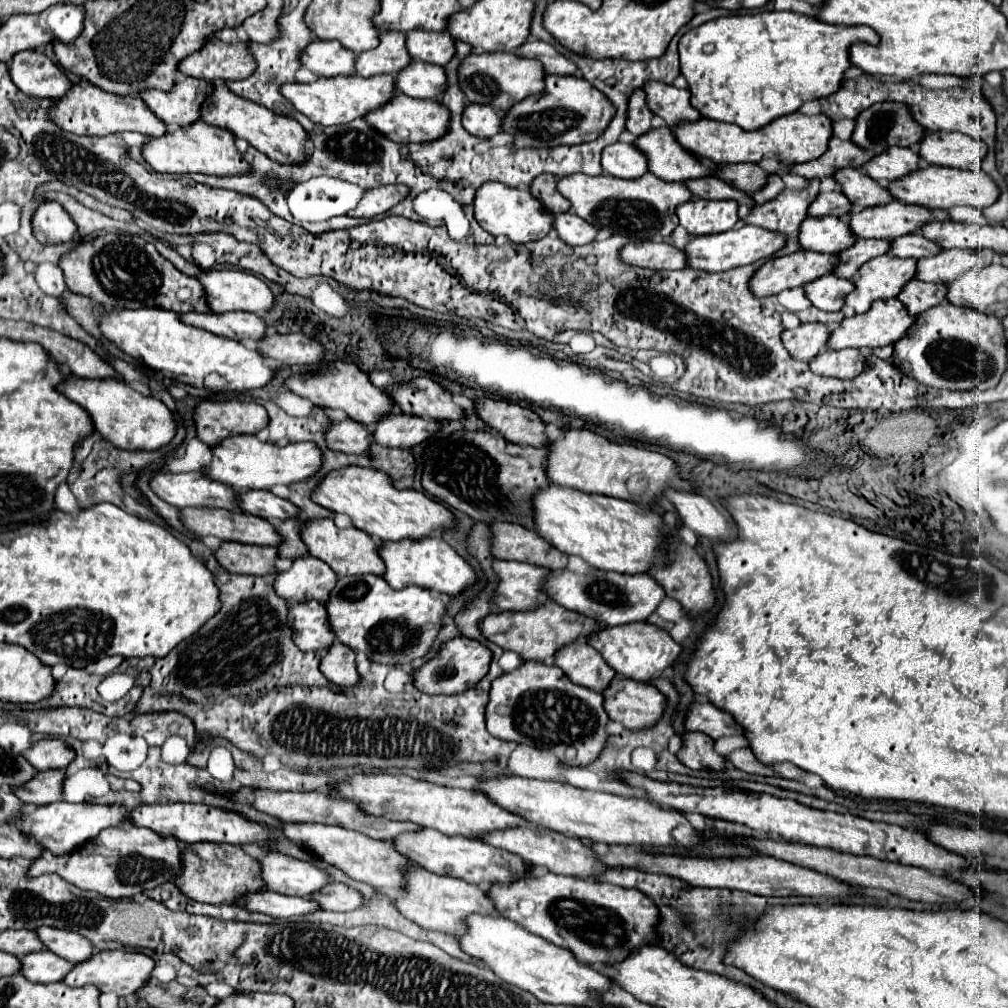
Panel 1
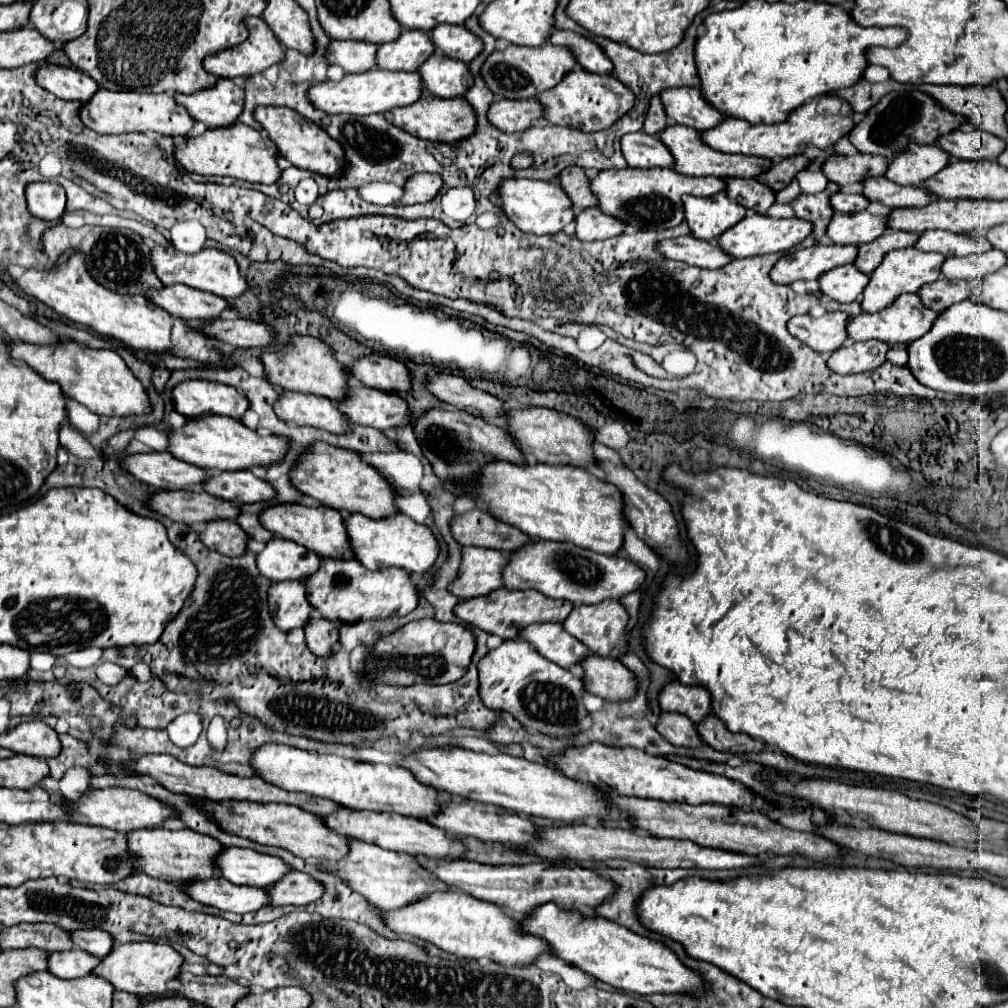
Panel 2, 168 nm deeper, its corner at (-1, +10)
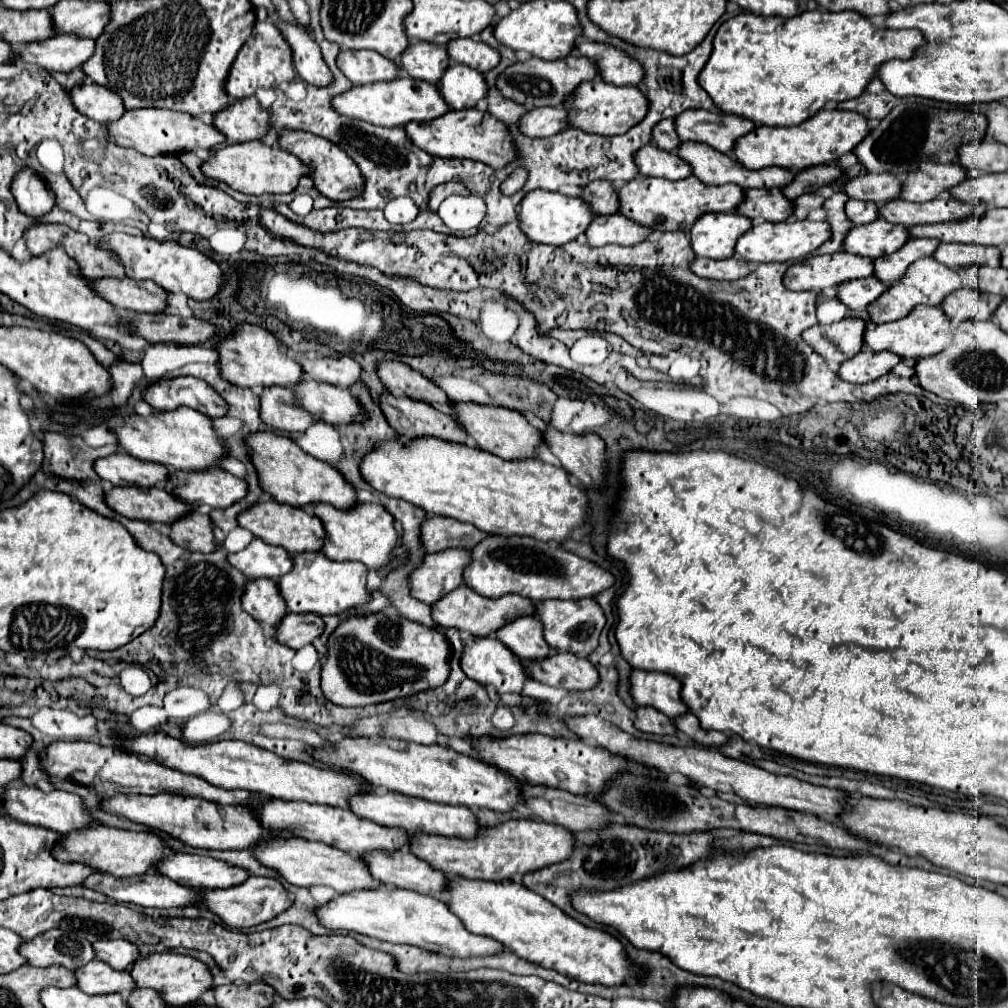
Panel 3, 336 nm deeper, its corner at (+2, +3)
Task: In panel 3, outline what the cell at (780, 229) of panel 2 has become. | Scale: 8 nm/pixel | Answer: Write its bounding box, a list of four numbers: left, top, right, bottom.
[736,220,832,264]

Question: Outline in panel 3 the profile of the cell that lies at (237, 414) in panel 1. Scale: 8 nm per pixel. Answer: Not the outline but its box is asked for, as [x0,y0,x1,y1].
[142,376,228,418]

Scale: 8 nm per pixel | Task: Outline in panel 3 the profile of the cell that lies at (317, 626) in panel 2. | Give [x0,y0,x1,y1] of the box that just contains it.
[274,612,324,648]

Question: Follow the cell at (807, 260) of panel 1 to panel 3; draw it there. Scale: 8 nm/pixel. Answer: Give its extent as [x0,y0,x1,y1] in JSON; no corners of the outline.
[784,250,874,292]

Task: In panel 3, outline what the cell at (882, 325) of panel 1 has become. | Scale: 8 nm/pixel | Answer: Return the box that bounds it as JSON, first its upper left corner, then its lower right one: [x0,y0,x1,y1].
[864,306,952,360]

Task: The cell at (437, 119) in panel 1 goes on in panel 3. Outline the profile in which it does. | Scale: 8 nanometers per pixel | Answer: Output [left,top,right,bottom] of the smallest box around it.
[406,108,518,170]

